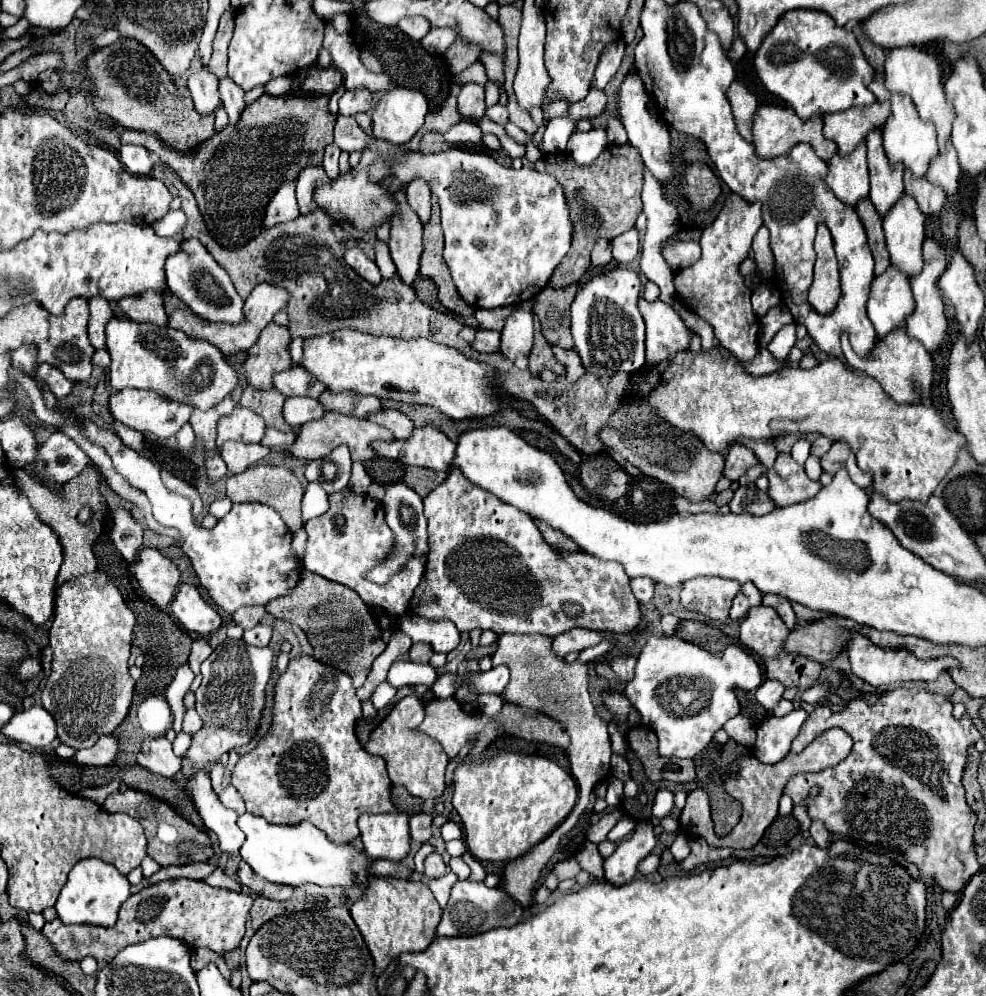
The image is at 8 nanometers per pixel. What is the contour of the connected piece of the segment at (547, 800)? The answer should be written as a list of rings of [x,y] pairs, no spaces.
[[[480,753],[476,759],[470,759],[468,763],[462,761],[454,773],[454,809],[458,811],[458,815],[462,817],[462,825],[464,825],[464,841],[466,841],[466,847],[468,851],[478,859],[478,861],[514,861],[522,855],[526,855],[536,843],[540,843],[542,839],[546,839],[568,815],[570,811],[574,809],[576,805],[576,783],[572,779],[570,773],[564,773],[560,767],[554,765],[554,763],[543,756],[532,755],[531,758],[524,757],[524,755],[518,755],[518,753],[498,753],[498,755],[490,755],[490,753]]]

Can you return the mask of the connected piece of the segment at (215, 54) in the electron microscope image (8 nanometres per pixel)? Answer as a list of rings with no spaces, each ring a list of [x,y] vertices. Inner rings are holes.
[[[234,7],[220,17],[220,27],[218,27],[214,43],[212,43],[212,57],[210,57],[208,69],[216,77],[226,77],[226,63],[228,63],[226,49],[228,49],[228,41],[232,35],[232,19],[234,19]]]

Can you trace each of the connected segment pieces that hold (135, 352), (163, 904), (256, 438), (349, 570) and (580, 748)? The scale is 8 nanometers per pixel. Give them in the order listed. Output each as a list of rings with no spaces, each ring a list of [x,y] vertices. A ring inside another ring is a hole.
[[[116,317],[106,327],[106,339],[108,339],[108,353],[112,357],[110,365],[110,385],[116,391],[122,389],[152,389],[172,395],[172,399],[184,399],[184,403],[196,403],[198,409],[210,409],[216,403],[220,403],[226,395],[230,395],[238,387],[238,371],[228,363],[226,355],[214,347],[208,341],[192,339],[180,329],[172,327],[158,327],[150,323],[136,323],[124,317]]]
[[[170,879],[144,887],[138,893],[130,895],[120,907],[118,921],[114,927],[106,929],[98,925],[66,925],[60,919],[54,919],[44,925],[42,935],[66,961],[80,961],[86,955],[92,955],[100,963],[110,963],[124,947],[142,943],[158,935],[176,939],[180,937],[192,949],[208,947],[218,955],[226,955],[228,951],[234,951],[244,939],[246,917],[250,909],[252,897],[246,893],[218,889],[202,879]]]
[[[236,405],[230,415],[220,417],[218,423],[218,449],[222,447],[224,441],[242,441],[242,443],[260,443],[266,431],[264,419],[256,415],[254,411],[248,411],[246,407]]]
[[[350,489],[328,495],[328,501],[330,507],[324,515],[318,515],[305,523],[308,539],[303,567],[330,581],[350,587],[362,597],[366,605],[378,605],[388,613],[402,615],[408,607],[408,599],[412,597],[412,591],[416,589],[416,585],[424,575],[426,555],[412,555],[408,567],[392,575],[388,583],[380,585],[370,581],[368,573],[377,564],[384,562],[394,547],[394,533],[384,521],[382,505],[370,499],[368,495],[364,493],[360,495]]]
[[[500,635],[498,651],[492,655],[492,665],[506,665],[510,669],[510,681],[502,691],[504,703],[546,713],[564,727],[566,735],[570,737],[566,757],[570,761],[572,775],[580,785],[580,801],[588,803],[594,787],[598,787],[598,783],[606,779],[610,771],[612,745],[608,723],[598,717],[590,701],[588,665],[578,661],[564,663],[562,659],[556,659],[556,655],[548,651],[548,643],[552,643],[552,639],[544,639],[542,635]]]

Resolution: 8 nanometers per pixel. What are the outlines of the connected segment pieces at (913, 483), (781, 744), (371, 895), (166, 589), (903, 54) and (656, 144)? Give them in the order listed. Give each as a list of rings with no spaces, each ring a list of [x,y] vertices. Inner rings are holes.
[[[712,347],[710,351],[700,349],[698,353],[692,349],[682,349],[672,359],[666,359],[658,365],[644,365],[634,373],[616,373],[606,381],[604,405],[610,409],[610,413],[618,411],[620,407],[636,407],[640,403],[648,403],[656,411],[660,423],[692,433],[706,445],[708,451],[718,455],[724,455],[728,447],[738,445],[742,439],[776,441],[788,435],[796,435],[800,439],[816,433],[832,441],[846,441],[856,455],[858,467],[872,475],[870,491],[890,499],[892,503],[900,503],[902,499],[926,501],[934,493],[940,479],[950,471],[958,451],[966,443],[956,429],[948,429],[944,425],[940,413],[932,405],[898,405],[888,399],[886,391],[876,379],[858,377],[852,371],[846,371],[838,359],[822,361],[812,369],[790,367],[776,375],[752,377],[744,371],[744,365],[740,359],[736,359],[736,355],[726,357],[718,347]]]
[[[794,709],[784,717],[770,715],[758,727],[758,739],[754,745],[754,757],[760,763],[778,763],[790,751],[792,741],[798,737],[808,713]]]
[[[374,875],[368,879],[368,887],[364,887],[362,897],[352,903],[350,915],[374,957],[374,975],[380,975],[392,959],[398,960],[402,953],[424,951],[432,943],[442,909],[426,883]]]
[[[140,549],[140,559],[134,565],[134,575],[144,595],[160,609],[168,607],[180,583],[176,565],[156,549]]]
[[[918,47],[892,49],[888,53],[888,59],[886,59],[884,87],[892,93],[908,95],[912,99],[912,103],[916,105],[916,111],[920,113],[920,117],[934,125],[936,135],[938,135],[938,147],[940,147],[940,151],[944,151],[946,143],[950,139],[950,133],[952,133],[954,113],[946,103],[944,87],[942,87],[942,79],[940,79],[940,67],[938,67],[936,57],[932,57],[930,53],[926,53],[924,49],[918,49]]]
[[[628,73],[616,89],[616,115],[628,133],[628,141],[640,151],[646,169],[658,181],[668,181],[668,179],[674,179],[674,175],[676,175],[676,167],[670,161],[670,153],[672,153],[670,135],[668,135],[668,129],[660,117],[648,115],[648,111],[646,111],[648,101],[650,101],[650,95],[646,93],[642,79],[638,75]]]

